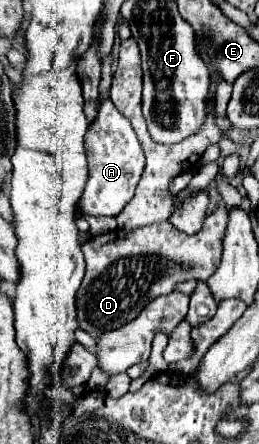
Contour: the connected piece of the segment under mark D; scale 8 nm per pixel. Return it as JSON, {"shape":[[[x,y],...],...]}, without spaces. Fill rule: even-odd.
{"shape":[[[220,206],[192,238],[176,230],[170,222],[158,222],[134,228],[126,234],[114,232],[110,236],[104,234],[86,240],[82,244],[86,272],[76,296],[80,328],[92,336],[122,328],[122,324],[128,324],[128,320],[134,320],[142,312],[146,302],[176,290],[176,284],[186,280],[208,280],[222,258],[226,220],[228,208]],[[144,260],[148,264],[144,264]]]}

